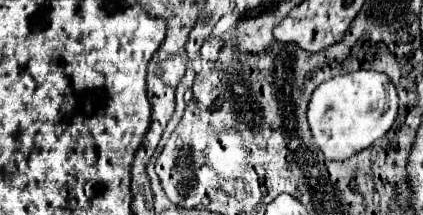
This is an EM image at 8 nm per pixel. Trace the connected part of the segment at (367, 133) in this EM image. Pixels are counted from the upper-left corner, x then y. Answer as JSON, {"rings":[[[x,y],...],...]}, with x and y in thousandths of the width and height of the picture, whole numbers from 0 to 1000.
{"rings":[[[846,326],[761,381],[728,484],[728,577],[771,744],[818,744],[908,642],[941,540],[941,447],[913,344]]]}

